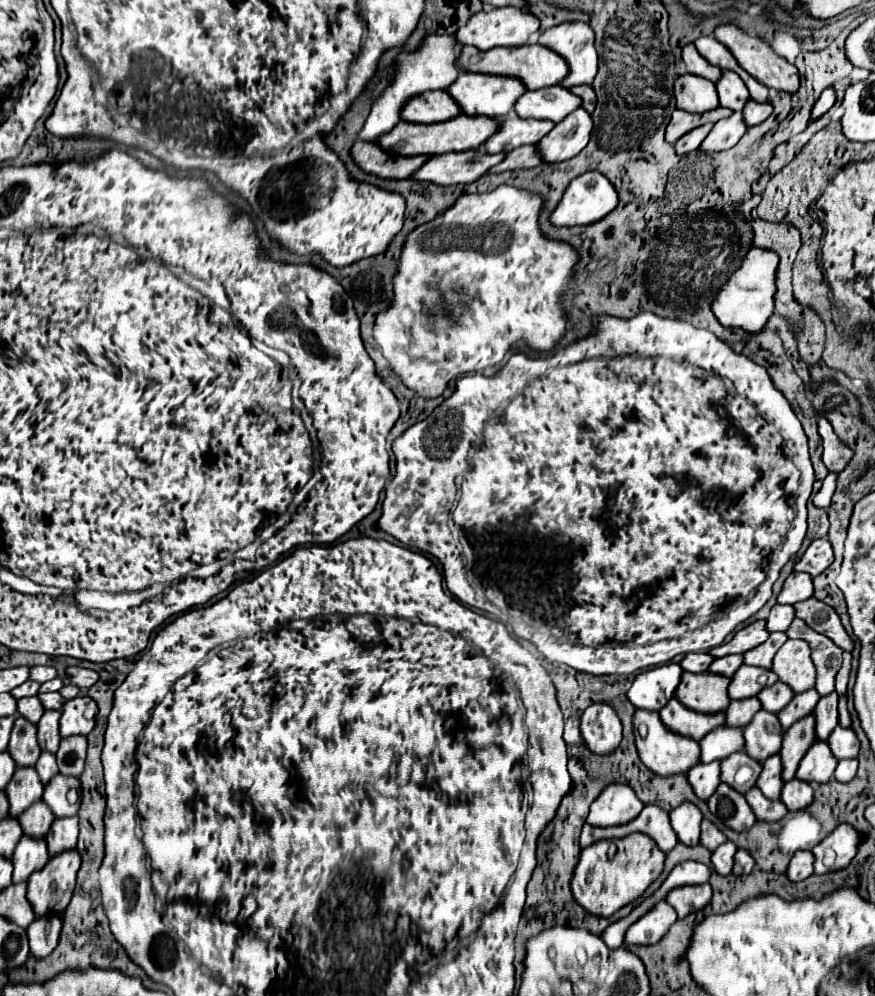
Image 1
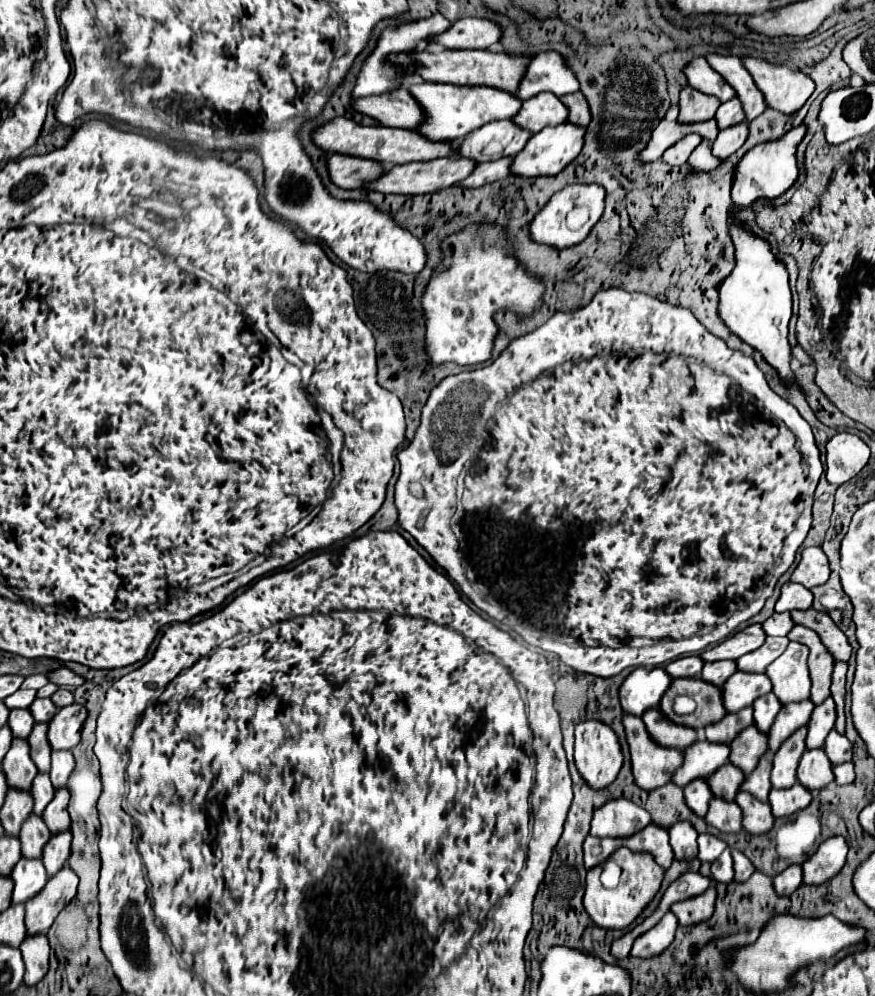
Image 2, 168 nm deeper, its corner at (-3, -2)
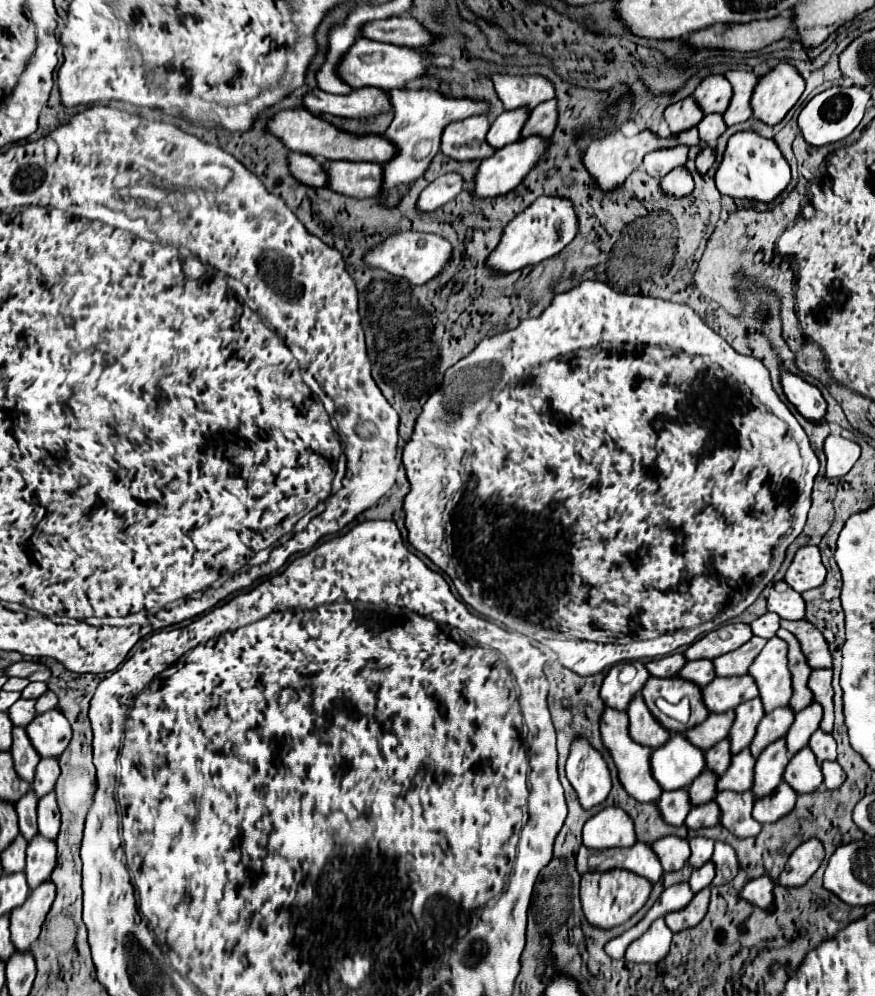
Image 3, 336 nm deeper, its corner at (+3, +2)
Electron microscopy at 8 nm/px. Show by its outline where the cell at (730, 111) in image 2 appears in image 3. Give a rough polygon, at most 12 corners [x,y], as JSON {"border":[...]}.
{"border":[[723,115],[703,117],[697,125],[699,139],[705,145],[725,133]]}

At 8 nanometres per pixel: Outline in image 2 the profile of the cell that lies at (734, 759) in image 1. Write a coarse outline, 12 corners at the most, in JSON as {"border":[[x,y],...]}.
{"border":[[725,763],[709,777],[715,797],[733,801],[745,773]]}

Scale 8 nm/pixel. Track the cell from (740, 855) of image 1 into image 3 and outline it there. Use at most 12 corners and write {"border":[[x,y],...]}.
{"border":[[715,841],[711,885],[729,883],[739,871],[733,847]]}

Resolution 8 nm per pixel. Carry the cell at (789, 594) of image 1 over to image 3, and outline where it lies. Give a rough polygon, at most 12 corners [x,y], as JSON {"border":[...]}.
{"border":[[785,581],[771,587],[767,611],[805,617],[805,601]]}

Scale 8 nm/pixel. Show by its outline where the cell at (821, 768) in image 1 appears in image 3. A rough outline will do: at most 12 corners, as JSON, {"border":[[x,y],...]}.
{"border":[[809,747],[791,757],[783,781],[795,793],[813,793],[823,783]]}

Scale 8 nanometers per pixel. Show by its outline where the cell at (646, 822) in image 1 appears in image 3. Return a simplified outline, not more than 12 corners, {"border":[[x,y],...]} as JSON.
{"border":[[645,843],[605,853],[603,871],[627,869],[655,885],[663,873]]}

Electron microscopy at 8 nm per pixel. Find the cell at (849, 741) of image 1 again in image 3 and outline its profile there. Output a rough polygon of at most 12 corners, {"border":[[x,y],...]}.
{"border":[[817,729],[809,749],[819,763],[837,759],[833,735]]}

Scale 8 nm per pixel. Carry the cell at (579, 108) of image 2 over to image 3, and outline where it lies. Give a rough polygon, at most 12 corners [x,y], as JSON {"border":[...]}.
{"border":[[551,99],[531,111],[521,139],[547,139],[557,123],[557,103]]}

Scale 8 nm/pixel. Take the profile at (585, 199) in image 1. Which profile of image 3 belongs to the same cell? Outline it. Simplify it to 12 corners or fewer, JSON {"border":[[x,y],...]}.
{"border":[[539,197],[485,261],[507,275],[557,255],[577,235],[569,199]]}

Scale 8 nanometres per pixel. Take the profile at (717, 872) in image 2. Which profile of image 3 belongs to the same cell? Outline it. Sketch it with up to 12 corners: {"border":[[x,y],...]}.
{"border":[[715,865],[693,869],[689,885],[693,893],[711,885],[715,877]]}

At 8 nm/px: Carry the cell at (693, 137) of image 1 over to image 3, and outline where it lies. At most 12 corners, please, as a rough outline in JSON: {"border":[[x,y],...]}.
{"border":[[687,147],[659,149],[643,159],[645,171],[661,179],[685,165]]}

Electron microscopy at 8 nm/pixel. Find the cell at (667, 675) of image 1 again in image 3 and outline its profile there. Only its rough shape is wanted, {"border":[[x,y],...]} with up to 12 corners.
{"border":[[633,661],[637,675],[621,683],[621,665],[613,665],[601,683],[601,699],[607,707],[625,711],[649,673],[641,661]]}

